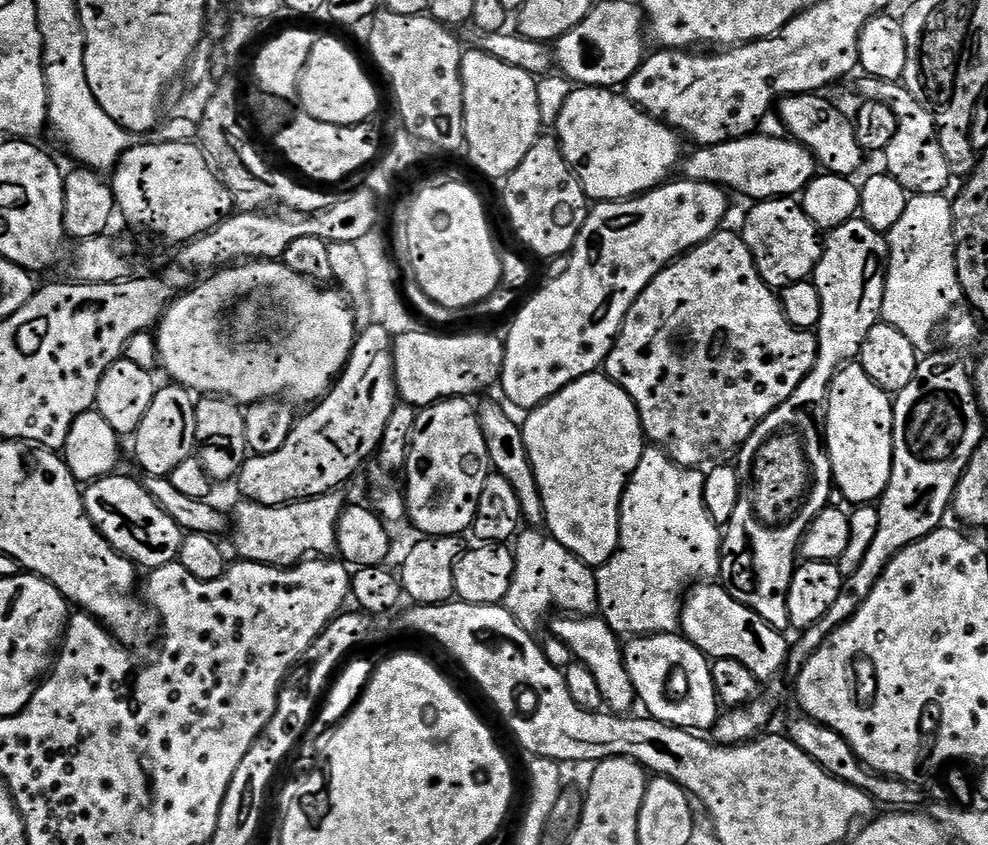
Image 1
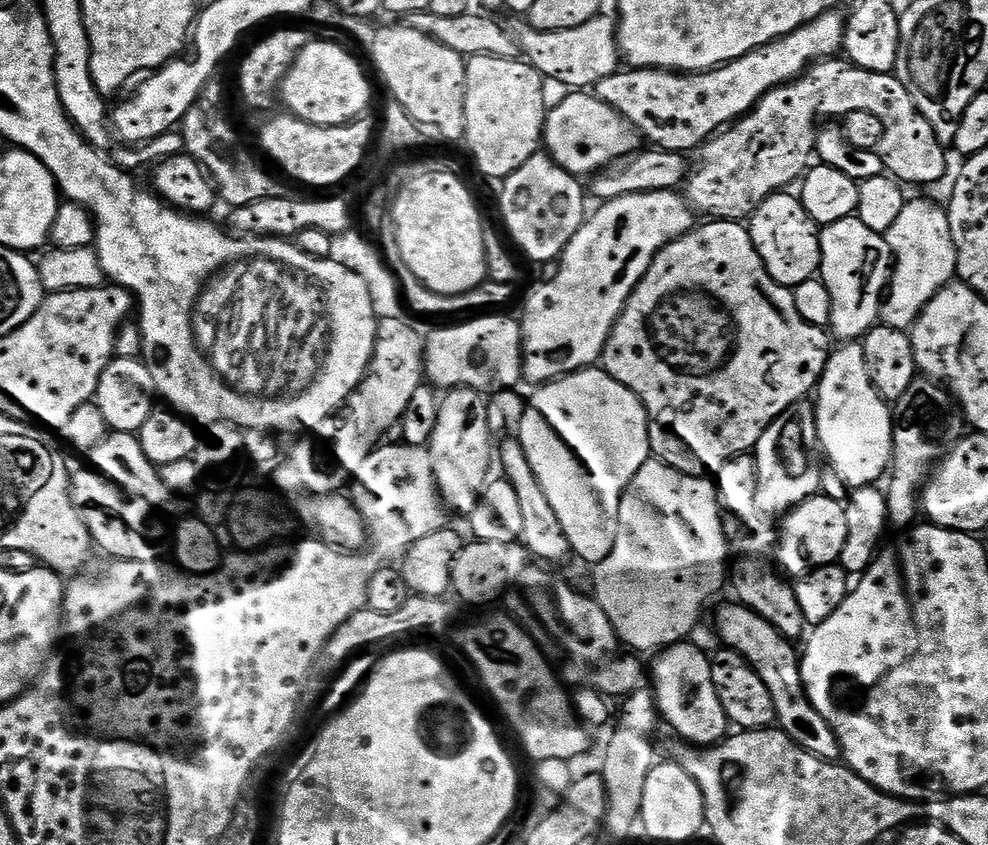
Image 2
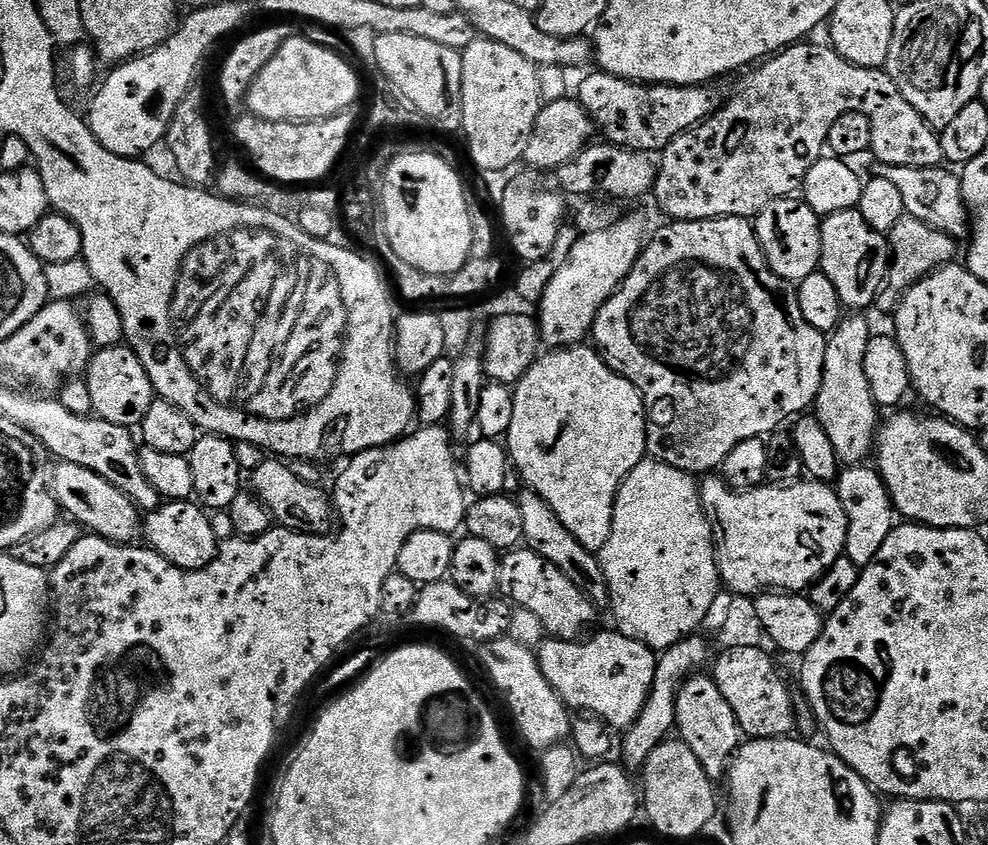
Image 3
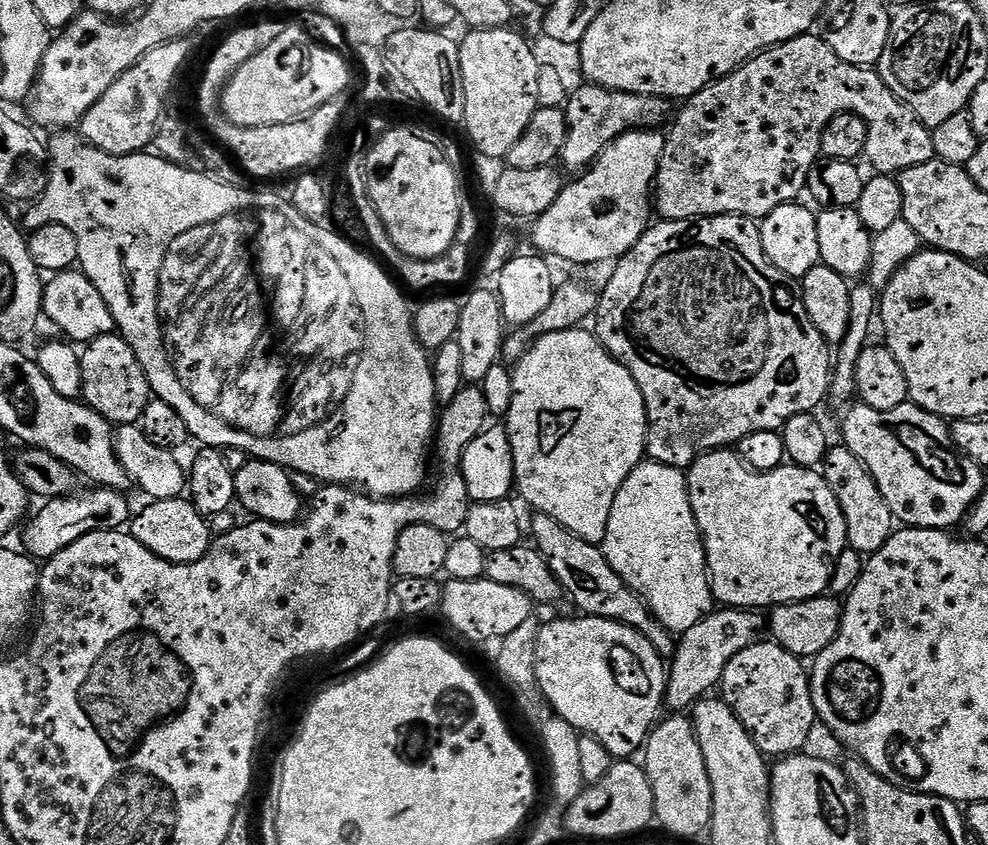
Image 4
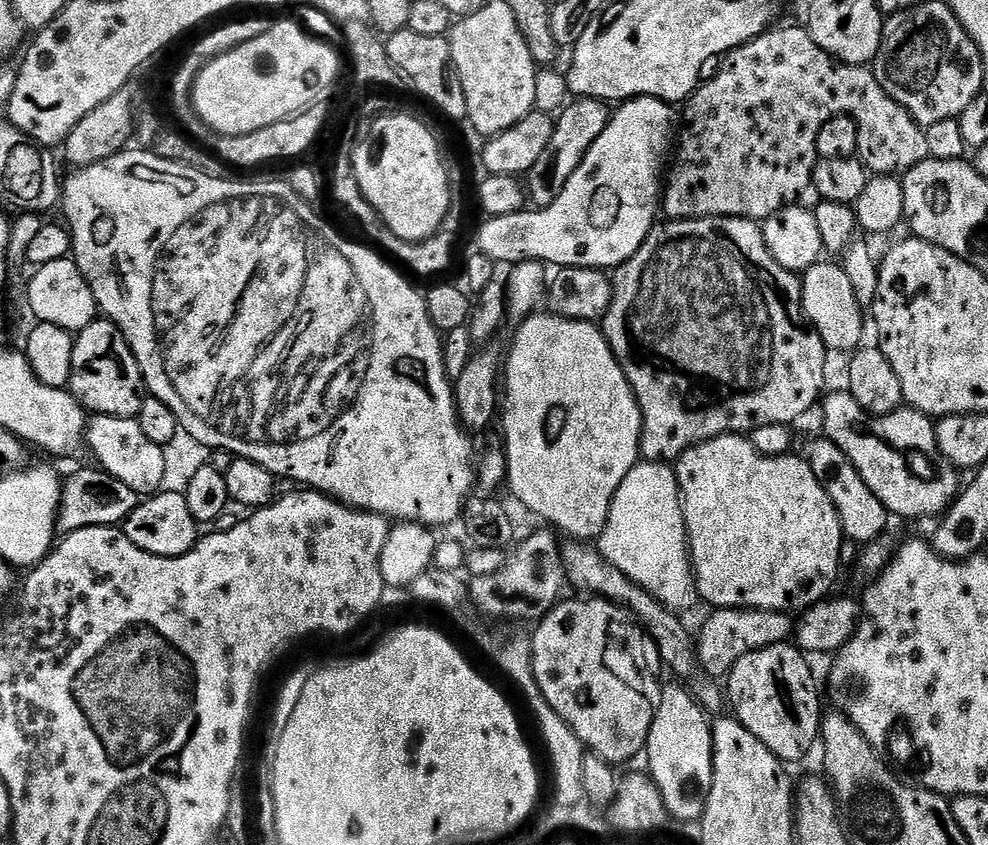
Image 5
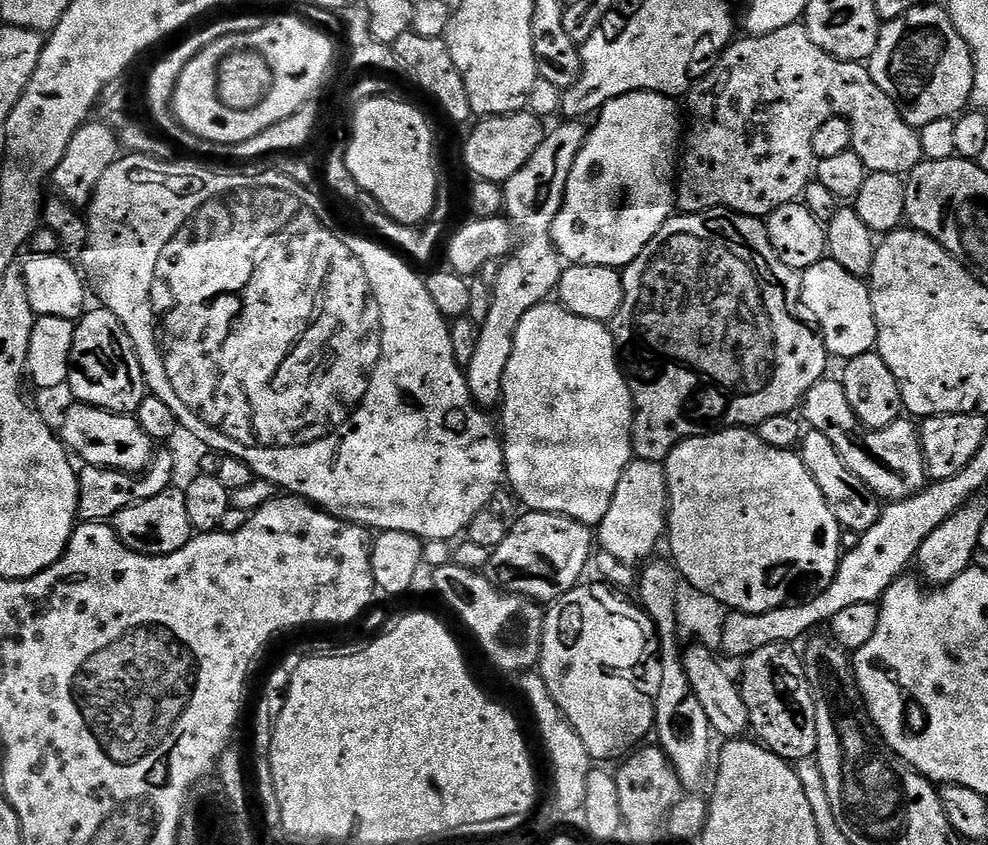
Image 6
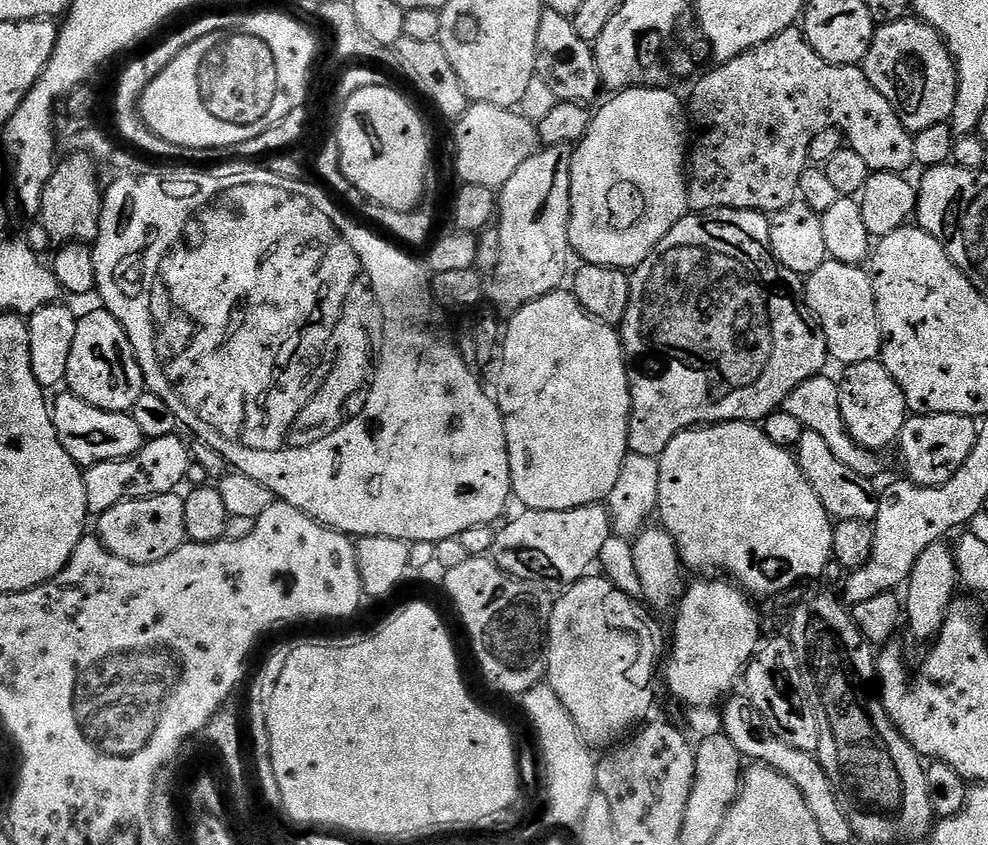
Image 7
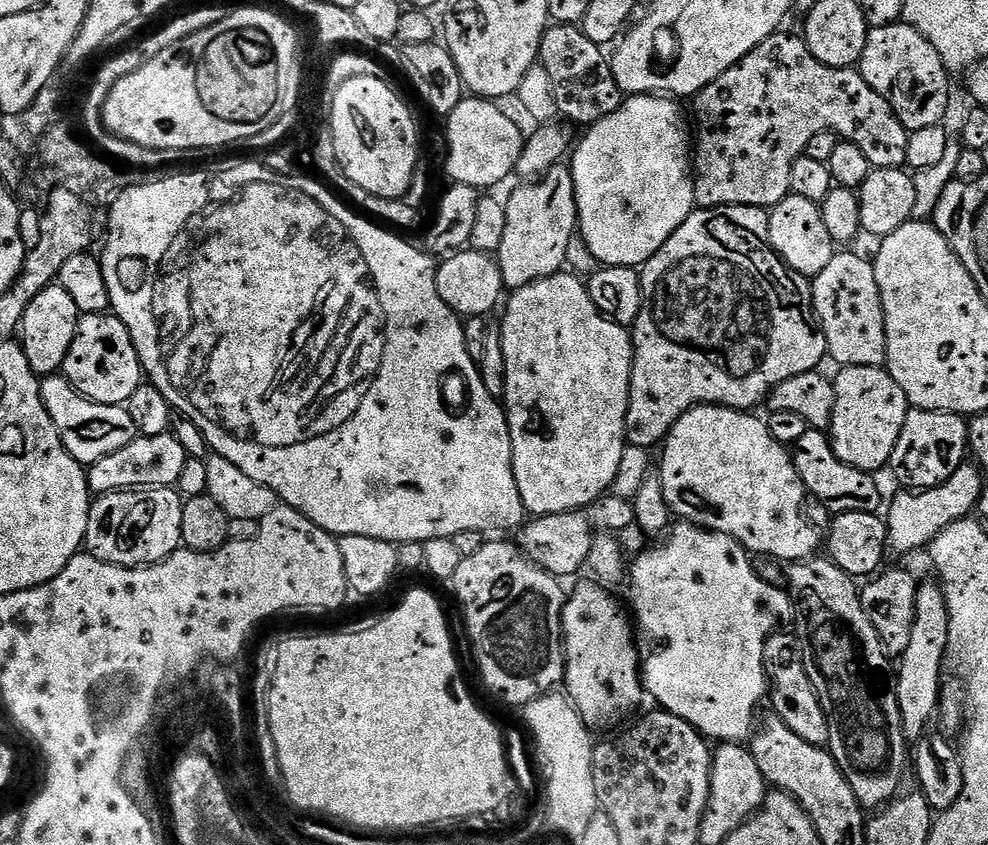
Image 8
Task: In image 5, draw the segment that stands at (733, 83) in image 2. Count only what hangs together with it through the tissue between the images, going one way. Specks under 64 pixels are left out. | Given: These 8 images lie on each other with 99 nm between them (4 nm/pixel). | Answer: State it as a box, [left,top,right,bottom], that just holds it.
[526,98,610,208]

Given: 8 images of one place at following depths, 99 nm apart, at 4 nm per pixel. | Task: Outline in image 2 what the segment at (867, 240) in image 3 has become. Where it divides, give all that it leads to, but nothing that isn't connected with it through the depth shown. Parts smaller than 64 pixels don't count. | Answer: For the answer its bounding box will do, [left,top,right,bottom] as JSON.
[818,216,893,341]

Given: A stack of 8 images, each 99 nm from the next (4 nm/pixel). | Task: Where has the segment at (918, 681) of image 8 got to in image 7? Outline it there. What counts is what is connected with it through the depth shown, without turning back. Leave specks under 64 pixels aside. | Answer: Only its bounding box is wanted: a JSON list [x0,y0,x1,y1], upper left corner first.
[902,542,960,642]

